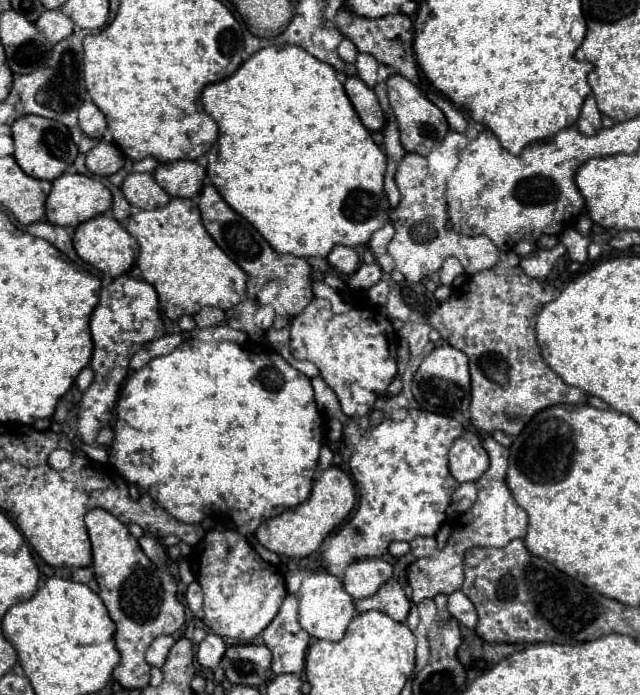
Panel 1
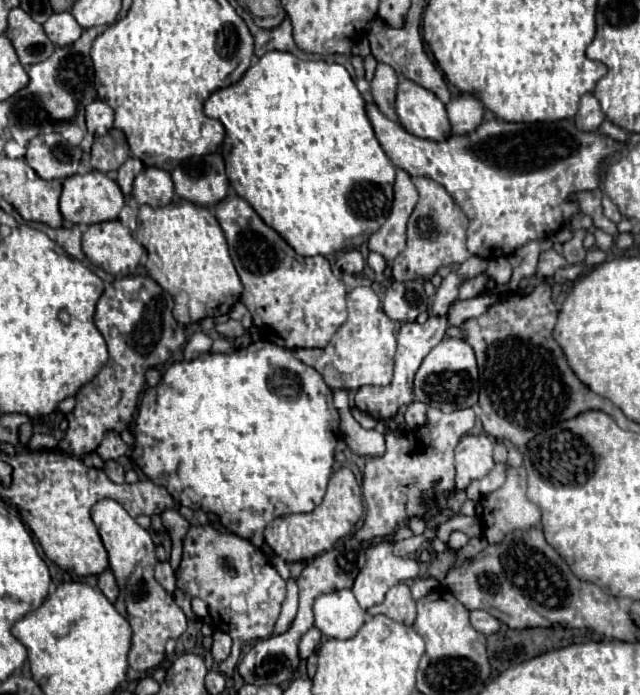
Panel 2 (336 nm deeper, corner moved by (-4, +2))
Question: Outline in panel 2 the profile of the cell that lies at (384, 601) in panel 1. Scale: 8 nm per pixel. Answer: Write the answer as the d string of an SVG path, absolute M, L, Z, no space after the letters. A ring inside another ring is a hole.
M399 583L391 587L385 595L385 601L381 605L375 605L367 611L369 615L387 615L393 621L399 621L403 625L413 625L415 621L415 599L411 597L411 591L405 583Z

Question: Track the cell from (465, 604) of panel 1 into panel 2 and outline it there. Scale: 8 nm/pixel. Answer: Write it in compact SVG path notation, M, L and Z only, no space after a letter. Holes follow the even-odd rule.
M471 611L471 625L479 631L479 633L485 633L485 635L491 635L491 633L497 633L499 631L499 621L489 615L487 611Z

